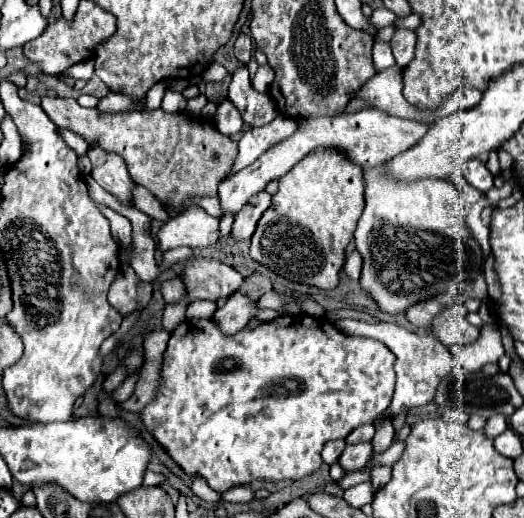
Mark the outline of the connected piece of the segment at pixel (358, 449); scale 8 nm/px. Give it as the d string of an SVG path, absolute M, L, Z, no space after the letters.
M356 443L346 445L338 463L344 471L358 471L370 461L370 457L372 457L372 443Z

